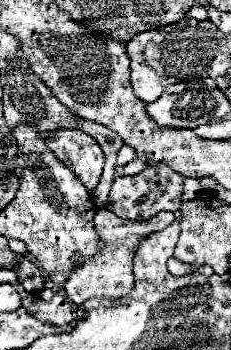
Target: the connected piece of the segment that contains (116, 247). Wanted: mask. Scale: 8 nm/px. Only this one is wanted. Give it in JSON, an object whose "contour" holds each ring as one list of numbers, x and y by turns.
{"contour":[[97,209,93,225,97,227,97,233,101,235,101,253,89,257,89,259,77,259,77,267,73,275,65,281,63,289,71,303,81,305,89,297,125,297,133,289,133,253,137,243,147,237,151,231,163,229,171,221,167,219,167,213,159,213,157,217,149,221,129,221,113,215,107,209]]}

